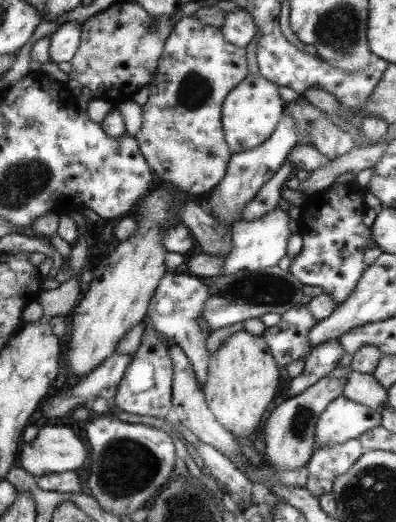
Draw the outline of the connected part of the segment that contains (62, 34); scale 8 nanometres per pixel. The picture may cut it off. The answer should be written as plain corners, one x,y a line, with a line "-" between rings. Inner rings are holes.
65,21
49,36
49,60
51,63
70,62
75,55
81,36
79,23

